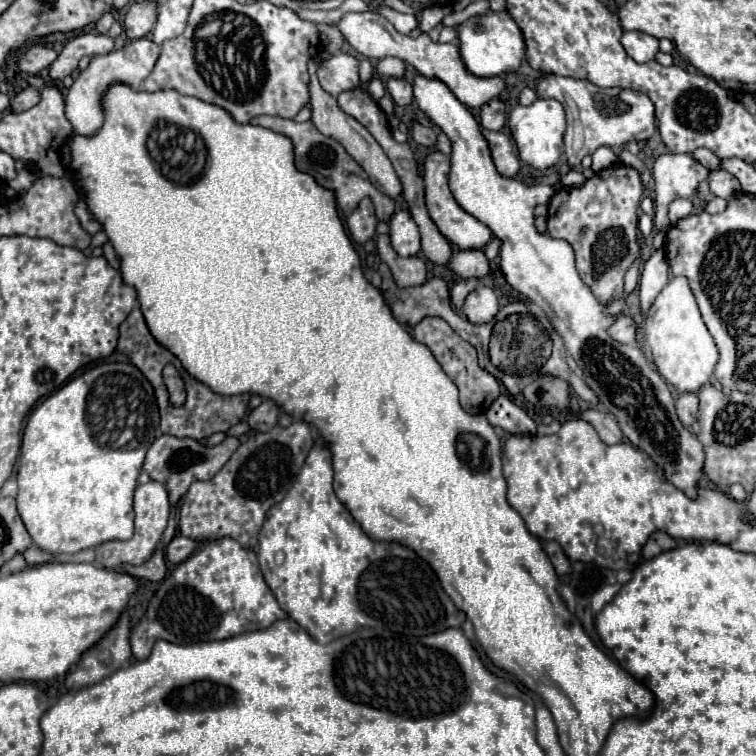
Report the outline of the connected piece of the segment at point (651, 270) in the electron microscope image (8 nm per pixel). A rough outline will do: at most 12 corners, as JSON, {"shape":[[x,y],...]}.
{"shape":[[656,251],[644,265],[642,313],[668,283],[668,261]]}

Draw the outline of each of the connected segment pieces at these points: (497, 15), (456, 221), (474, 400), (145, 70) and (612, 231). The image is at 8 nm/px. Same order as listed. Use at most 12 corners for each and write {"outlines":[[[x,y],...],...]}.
{"outlines":[[[506,11],[456,27],[468,73],[516,73],[520,27]],[[450,157],[424,163],[426,207],[438,231],[460,249],[482,249],[492,231],[448,189]],[[440,317],[414,327],[460,391],[466,413],[486,413],[500,383],[476,349]],[[144,37],[94,57],[64,97],[74,135],[104,123],[114,83],[138,89],[160,47]],[[614,165],[548,205],[602,305],[638,259],[638,171]]]}

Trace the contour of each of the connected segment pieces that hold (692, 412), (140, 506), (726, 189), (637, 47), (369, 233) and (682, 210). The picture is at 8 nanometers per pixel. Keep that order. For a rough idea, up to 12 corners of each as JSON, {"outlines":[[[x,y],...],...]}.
{"outlines":[[[694,393],[676,399],[676,413],[684,427],[690,427],[698,409]],[[162,483],[134,493],[136,531],[128,541],[96,547],[106,569],[142,565],[170,517]],[[724,169],[710,173],[716,197],[730,199],[740,193],[740,183]],[[624,31],[620,43],[636,63],[652,61],[658,39]],[[362,199],[346,219],[346,227],[358,245],[374,237],[374,205]],[[690,199],[672,201],[670,221],[676,223],[692,213]]]}

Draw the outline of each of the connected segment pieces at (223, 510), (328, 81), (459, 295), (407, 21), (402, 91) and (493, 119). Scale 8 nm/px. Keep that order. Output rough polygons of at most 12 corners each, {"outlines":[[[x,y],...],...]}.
{"outlines":[[[304,421],[244,441],[190,485],[180,535],[244,547],[310,447]],[[338,53],[318,67],[322,89],[334,97],[360,85],[358,61]],[[460,279],[450,299],[456,309],[464,305],[468,293],[478,287],[478,279]],[[380,7],[382,13],[400,33],[408,35],[418,27],[414,15]],[[390,79],[386,89],[396,105],[414,101],[406,79]],[[492,99],[480,107],[480,125],[500,131],[506,123],[506,105]]]}

